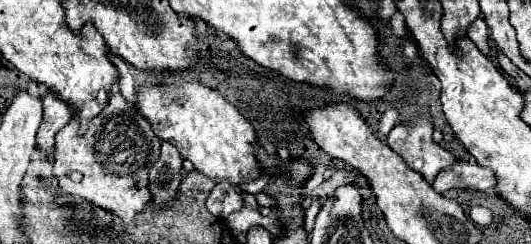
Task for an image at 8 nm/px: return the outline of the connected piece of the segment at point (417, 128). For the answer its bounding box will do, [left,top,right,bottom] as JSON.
[388,110,456,182]

